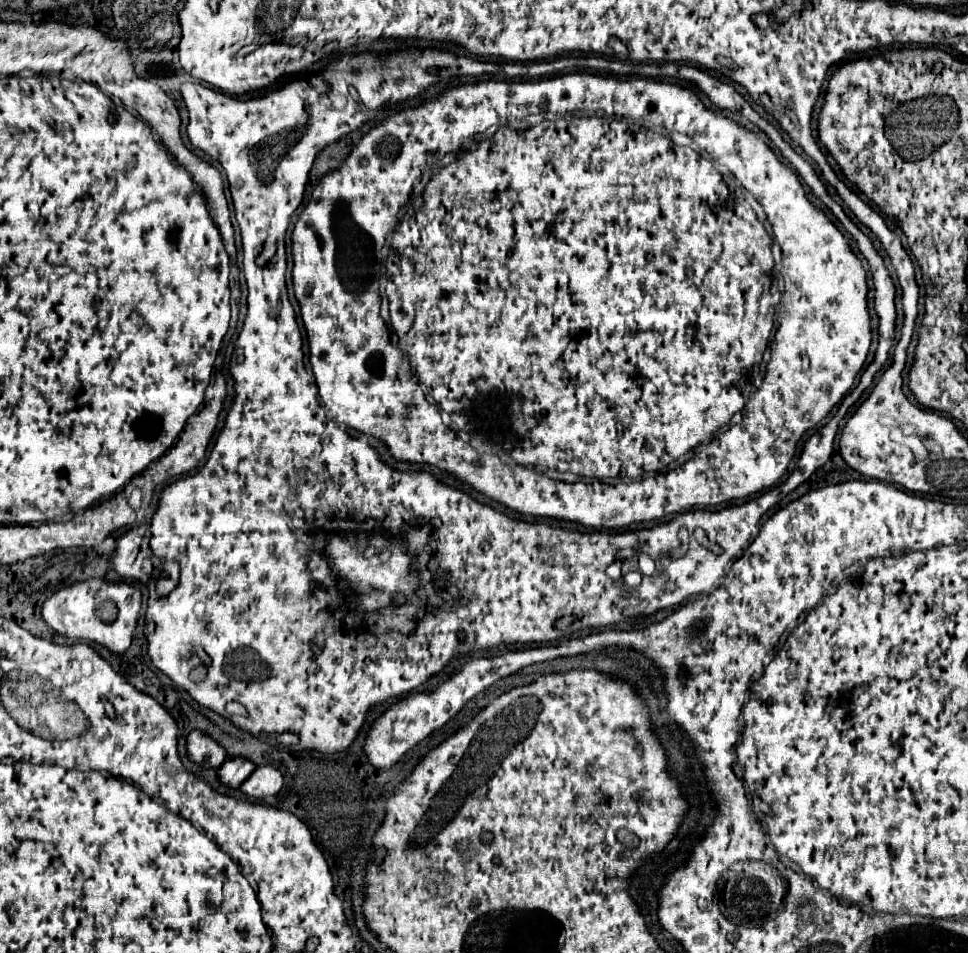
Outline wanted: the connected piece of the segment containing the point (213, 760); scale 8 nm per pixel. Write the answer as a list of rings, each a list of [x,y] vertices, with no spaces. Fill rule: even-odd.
[[[192,730],[188,734],[188,758],[196,764],[220,768],[226,760],[226,750],[204,732]]]

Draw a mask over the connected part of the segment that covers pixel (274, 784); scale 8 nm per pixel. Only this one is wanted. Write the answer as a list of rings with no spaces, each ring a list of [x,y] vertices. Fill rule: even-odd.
[[[258,766],[244,782],[242,782],[242,792],[250,798],[266,798],[274,796],[282,788],[282,774],[274,766]]]

